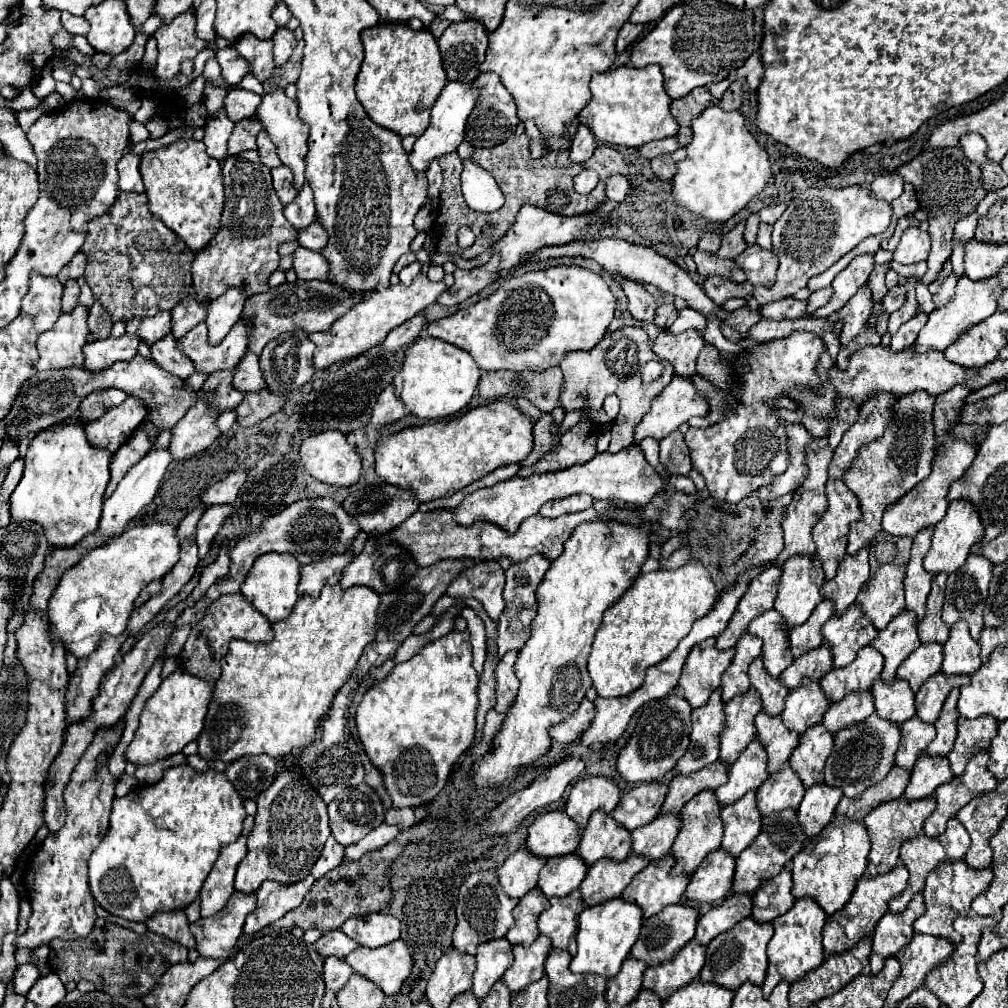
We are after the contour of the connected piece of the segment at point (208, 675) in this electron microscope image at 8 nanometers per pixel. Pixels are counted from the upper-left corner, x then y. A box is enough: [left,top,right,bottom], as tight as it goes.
[179,592,273,682]

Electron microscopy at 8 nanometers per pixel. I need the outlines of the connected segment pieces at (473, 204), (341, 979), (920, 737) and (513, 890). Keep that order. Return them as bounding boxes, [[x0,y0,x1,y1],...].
[[457,142,503,212],[325,956,353,996],[895,716,935,770],[497,848,545,898]]

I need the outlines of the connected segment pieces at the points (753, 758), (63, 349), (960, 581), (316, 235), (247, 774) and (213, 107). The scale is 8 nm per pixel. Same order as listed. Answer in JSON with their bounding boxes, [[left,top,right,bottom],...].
[[715,740,767,806],[35,304,89,368],[943,554,993,640],[297,222,329,252],[225,754,275,798],[204,81,227,116]]

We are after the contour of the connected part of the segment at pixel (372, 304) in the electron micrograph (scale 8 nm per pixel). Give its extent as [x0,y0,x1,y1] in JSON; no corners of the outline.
[309,274,447,368]

